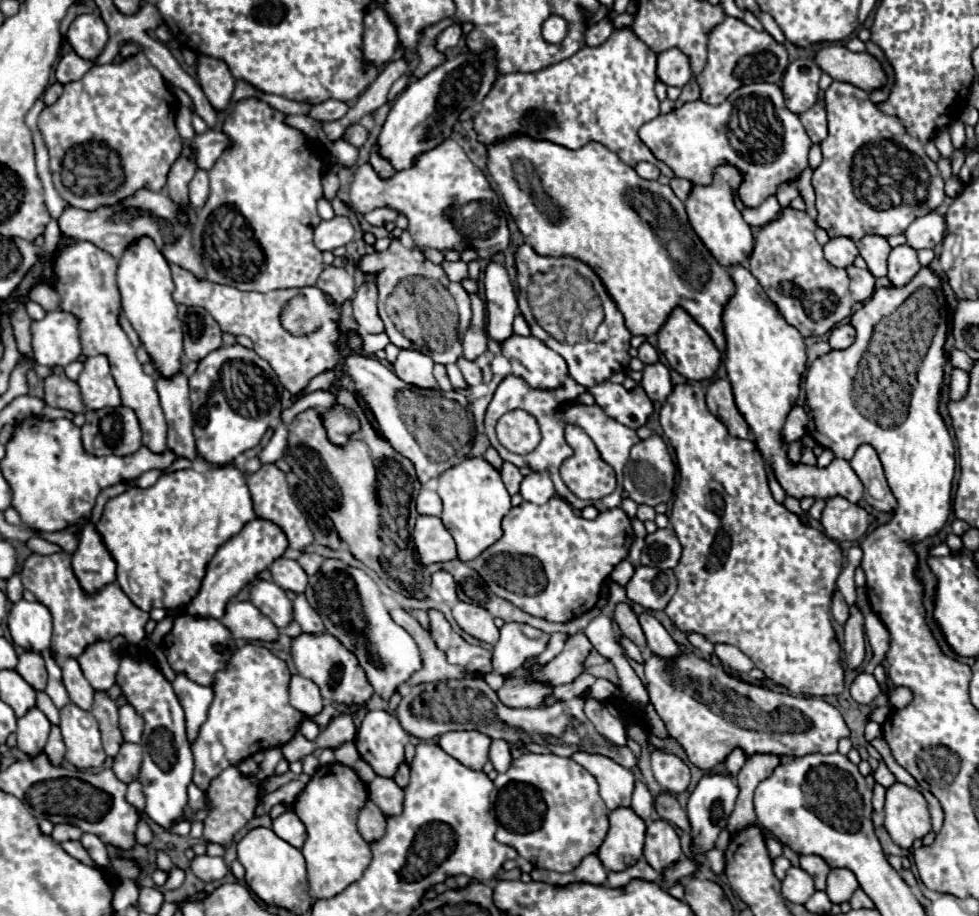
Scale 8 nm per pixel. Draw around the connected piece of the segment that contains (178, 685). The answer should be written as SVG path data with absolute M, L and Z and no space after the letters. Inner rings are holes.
M177 675L173 681L173 689L177 693L177 699L185 711L185 727L187 727L187 739L189 743L195 741L199 735L199 727L207 719L207 709L213 701L213 689L201 687L187 679L185 675Z

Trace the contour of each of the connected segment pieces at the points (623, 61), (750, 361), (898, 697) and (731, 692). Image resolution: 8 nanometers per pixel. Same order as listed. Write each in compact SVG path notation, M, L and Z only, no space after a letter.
M621 29L613 31L597 49L583 47L573 57L539 73L499 75L491 93L483 99L481 111L473 117L477 139L483 145L493 145L499 139L527 135L567 149L581 149L589 141L597 141L617 153L629 167L647 161L657 165L661 175L673 179L673 171L637 135L643 123L659 115L659 99L653 89L655 69L657 55L631 29Z
M735 265L729 273L735 281L737 291L723 311L727 337L725 367L729 373L729 383L733 387L735 405L753 431L759 455L773 471L785 493L795 499L831 499L839 495L851 503L859 503L863 497L863 483L851 469L849 461L835 458L827 467L809 467L803 463L793 465L789 461L787 441L783 439L783 425L799 395L799 383L807 361L805 343L801 333L795 327L787 325L775 303L763 293L763 287L759 281L755 281L749 269Z
M895 687L895 689L891 691L891 695L889 695L889 707L901 709L901 707L905 707L911 699L913 699L911 689L907 689L907 687Z
M651 653L645 661L645 689L649 695L649 703L655 707L657 715L667 725L669 735L677 743L681 743L687 753L687 759L703 771L715 769L727 759L727 753L731 753L733 749L743 749L747 757L757 753L773 753L779 757L803 757L809 753L835 753L837 741L841 737L849 737L849 729L841 713L827 701L819 697L795 697L773 691L763 685L745 683L725 673L723 667L713 665L709 659L699 659L695 655L679 655L673 659L665 659Z

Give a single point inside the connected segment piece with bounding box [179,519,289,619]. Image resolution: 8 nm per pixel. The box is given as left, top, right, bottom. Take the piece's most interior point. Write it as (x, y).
(236, 564)

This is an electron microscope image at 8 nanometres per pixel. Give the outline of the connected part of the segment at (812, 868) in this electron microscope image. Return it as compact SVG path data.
M801 855L801 869L807 871L813 881L815 881L815 889L825 889L825 879L829 875L829 865L817 857L817 855Z

